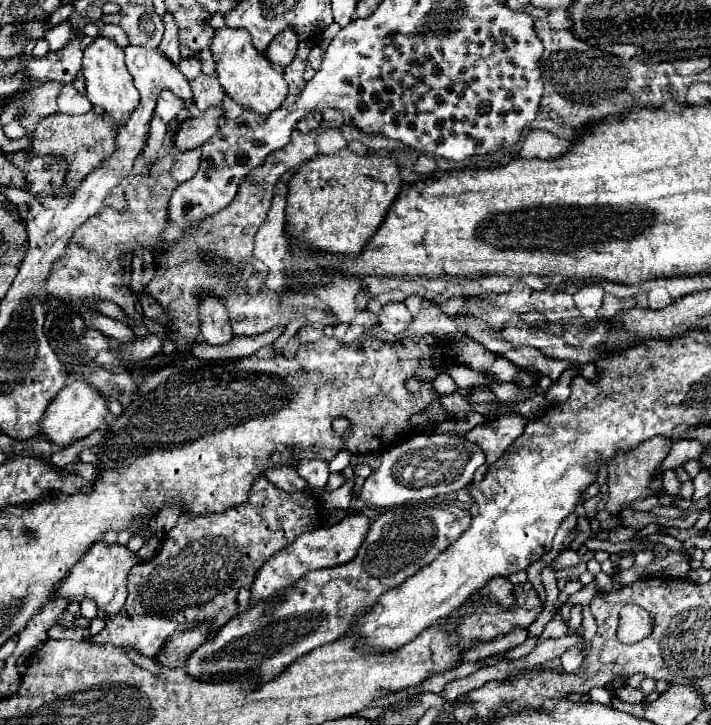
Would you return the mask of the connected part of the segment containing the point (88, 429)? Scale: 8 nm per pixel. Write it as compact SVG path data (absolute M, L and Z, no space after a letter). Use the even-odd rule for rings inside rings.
M83 379L73 381L69 387L63 387L59 395L49 403L43 419L39 421L39 433L53 441L57 447L67 447L73 441L79 441L93 431L97 431L107 419L107 407L105 407L105 397L91 385L87 385Z

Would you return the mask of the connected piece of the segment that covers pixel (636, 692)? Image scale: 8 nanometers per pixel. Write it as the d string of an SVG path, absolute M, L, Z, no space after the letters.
M625 685L619 689L619 699L625 703L643 703L645 695L641 693L641 689L633 689L633 687Z

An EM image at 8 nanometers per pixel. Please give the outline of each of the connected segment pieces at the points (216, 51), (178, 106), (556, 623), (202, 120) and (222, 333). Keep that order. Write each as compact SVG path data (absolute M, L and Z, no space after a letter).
M229 27L215 31L211 51L217 63L217 81L235 103L259 113L261 117L267 117L271 111L281 107L287 97L287 83L283 75L269 65L269 59L253 49L247 31L231 31Z
M163 91L157 99L157 109L155 109L155 115L163 121L163 123L169 123L173 117L177 117L177 113L183 109L183 101L173 95L171 91Z
M557 612L554 614L553 619L550 620L545 626L543 632L538 638L538 642L544 641L545 639L549 638L559 638L565 636L566 628L568 635L569 629L568 627L566 627L564 620L561 616L561 613Z
M211 107L207 111L203 111L201 115L183 121L179 125L179 131L175 133L175 147L179 151L189 151L189 149L197 149L201 147L217 129L219 129L219 121L223 119L223 111L217 107Z
M203 293L199 305L201 319L201 335L209 345L225 345L233 339L227 307L215 295Z

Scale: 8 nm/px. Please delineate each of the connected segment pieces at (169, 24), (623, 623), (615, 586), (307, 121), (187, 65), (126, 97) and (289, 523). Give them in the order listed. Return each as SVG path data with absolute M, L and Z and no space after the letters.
M171 15L163 17L165 23L165 35L163 41L159 43L159 51L165 53L169 57L171 63L179 63L179 41L177 41L177 27L175 27L175 19L171 19Z
M625 605L620 610L619 618L617 639L619 639L621 643L631 645L631 643L637 643L637 641L643 640L652 633L652 616L637 605Z
M599 571L599 573L595 575L595 581L597 581L597 585L599 585L599 591L605 591L605 593L609 593L609 591L621 591L621 589L623 589L623 585L621 585L619 581L611 583L611 575L607 575L607 573L603 573L603 571Z
M315 111L315 115L307 115L305 119L301 119L297 123L297 131L301 131L301 133L313 133L319 127L321 127L321 113L319 111Z
M183 59L179 63L179 71L191 81L191 79L195 79L195 77L201 75L201 63L197 59Z
M97 37L83 55L83 77L87 85L87 97L93 105L103 107L103 113L107 113L115 125L123 127L131 113L139 105L139 91L133 85L133 79L125 67L125 53L115 45L115 41Z
M265 477L255 481L249 501L243 507L231 507L225 513L205 515L199 519L187 519L187 515L181 515L177 525L165 535L161 551L151 561L137 563L129 571L129 595L125 605L119 613L105 617L105 629L93 635L91 641L97 645L111 643L115 647L121 647L123 651L137 651L143 657L155 659L163 651L169 637L173 637L175 633L189 631L205 621L211 621L213 633L219 631L229 619L239 613L237 593L241 587L251 589L261 565L271 555L293 543L301 533L313 531L315 527L321 527L321 503L317 503L313 495L305 491L285 493Z

